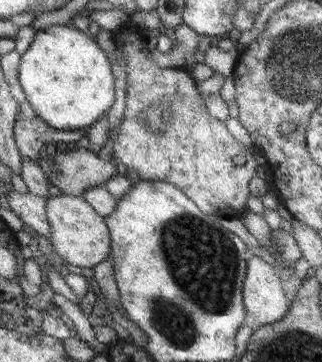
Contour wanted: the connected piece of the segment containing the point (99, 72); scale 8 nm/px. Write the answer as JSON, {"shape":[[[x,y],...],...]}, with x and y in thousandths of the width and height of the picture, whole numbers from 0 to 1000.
{"shape":[[[217,66],[168,69],[112,88],[102,119],[65,155],[59,224],[81,273],[115,323],[127,323],[165,354],[224,362],[276,356],[351,293],[360,260],[354,249],[357,193],[360,188],[339,171],[332,149],[283,99],[270,99]]]}

